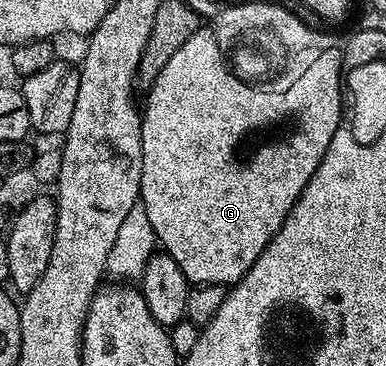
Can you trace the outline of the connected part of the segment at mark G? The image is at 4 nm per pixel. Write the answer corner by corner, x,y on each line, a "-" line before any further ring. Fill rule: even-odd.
199,26
196,34
168,58
164,70
148,86
142,114
142,191
140,203
148,210
154,239
184,270
191,285
233,286
248,274
264,246
288,218
304,186
316,174
316,166
332,142
332,134
343,127
344,69
342,50
326,52
300,83
286,96
271,98
250,92
240,78
228,70
226,58
209,27

